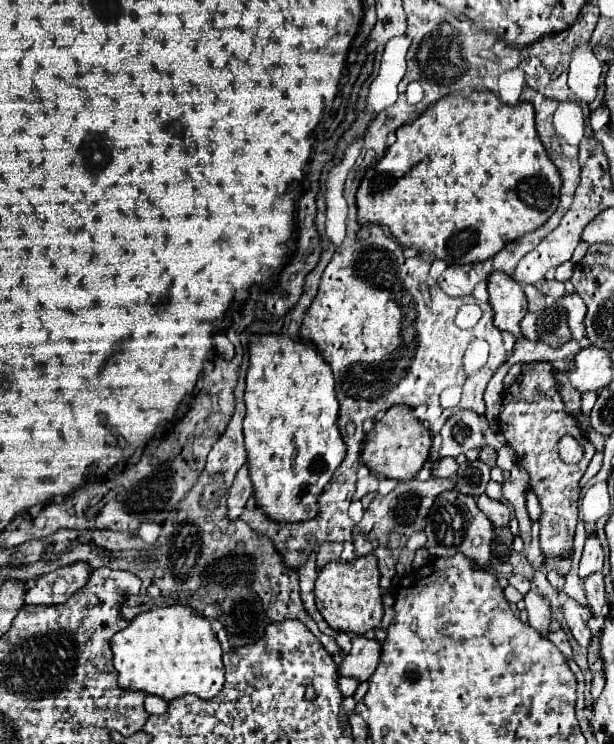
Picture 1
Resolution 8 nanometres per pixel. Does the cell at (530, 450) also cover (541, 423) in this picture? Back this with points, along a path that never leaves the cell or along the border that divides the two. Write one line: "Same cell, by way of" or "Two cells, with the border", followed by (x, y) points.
Same cell, by way of (534, 436)

